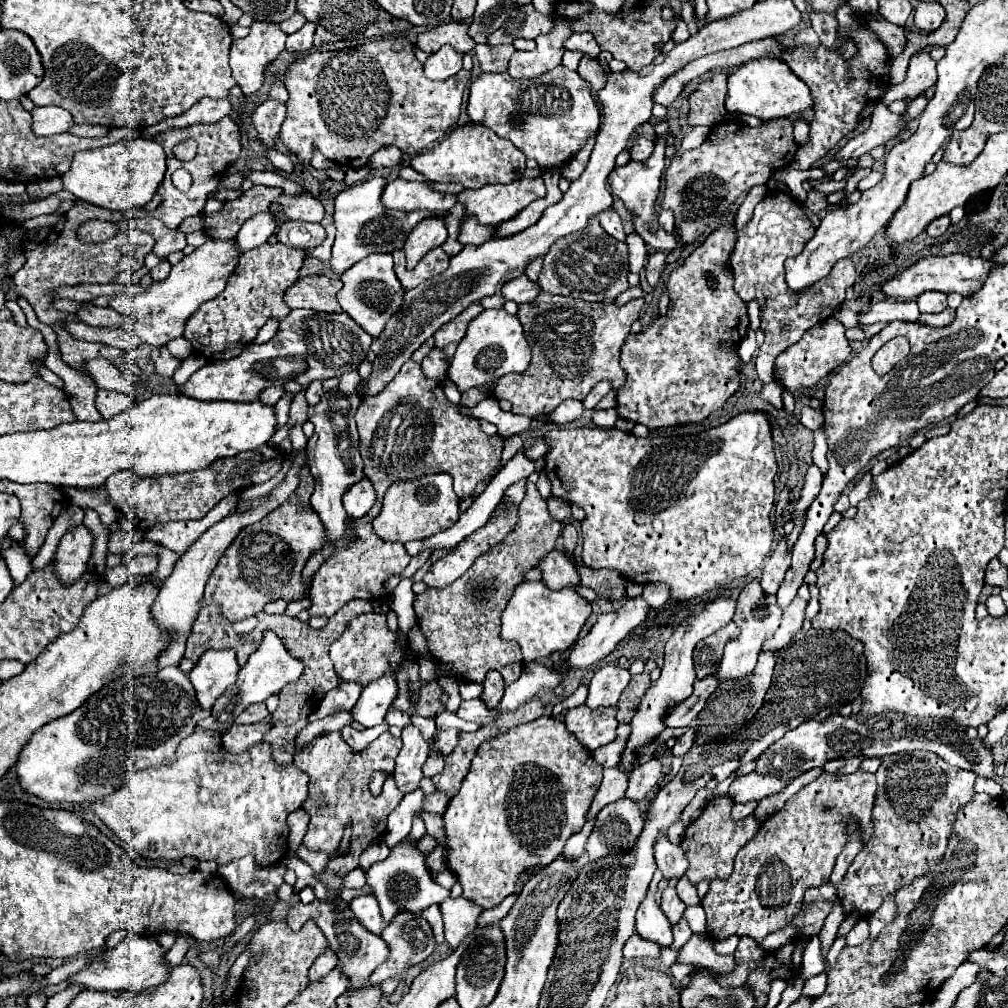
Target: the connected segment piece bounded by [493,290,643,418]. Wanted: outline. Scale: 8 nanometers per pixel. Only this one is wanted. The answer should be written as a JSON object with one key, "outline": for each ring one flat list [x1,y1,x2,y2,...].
{"outline":[[541,290,533,302,519,304,517,310,517,318,531,346,529,368,521,374,499,378,493,396,509,400,513,414,537,418,551,414,567,398,583,400,601,380,609,380,613,390,619,390,627,378,619,364,621,346,641,308,643,298,617,308,613,304,591,304,569,296,553,296]]}

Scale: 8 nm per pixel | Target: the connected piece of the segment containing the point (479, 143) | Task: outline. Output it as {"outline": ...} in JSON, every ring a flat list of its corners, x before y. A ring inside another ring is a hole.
{"outline":[[483,124,455,126,447,138,443,138,433,150,411,158,411,168,435,182,457,182,465,188,481,188,485,184,509,184,521,180,525,172,525,154,517,150,509,140,503,140]]}

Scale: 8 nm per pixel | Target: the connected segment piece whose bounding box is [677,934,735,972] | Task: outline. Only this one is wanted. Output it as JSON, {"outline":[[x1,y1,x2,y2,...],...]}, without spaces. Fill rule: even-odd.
{"outline":[[693,934,687,944,679,948,677,964,695,964,695,966,707,966,715,972,729,972,733,968,733,956,719,956,713,952,713,946,709,944,707,934]]}

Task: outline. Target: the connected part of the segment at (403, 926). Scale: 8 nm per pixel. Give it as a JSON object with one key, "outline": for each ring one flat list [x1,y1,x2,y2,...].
{"outline":[[409,912,397,914,391,924,381,932,391,954,373,976,371,984,379,984,391,976,407,972,411,966,423,962,435,948,435,938,431,926,421,916,409,916]]}

